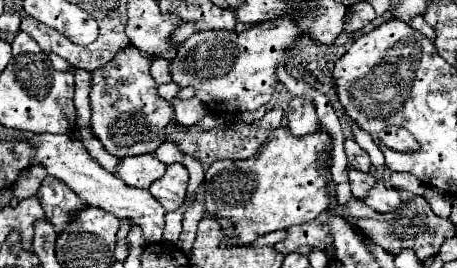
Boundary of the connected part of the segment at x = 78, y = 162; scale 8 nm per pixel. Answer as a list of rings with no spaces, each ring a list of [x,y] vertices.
[[[41,134],[37,140],[31,140],[31,144],[37,148],[37,154],[33,156],[33,164],[43,164],[51,176],[63,180],[89,206],[103,208],[105,212],[117,218],[133,220],[135,224],[141,226],[145,242],[157,242],[157,238],[161,238],[165,228],[163,206],[149,194],[149,190],[129,188],[121,178],[107,172],[95,158],[89,156],[81,140],[77,140],[73,134]]]

